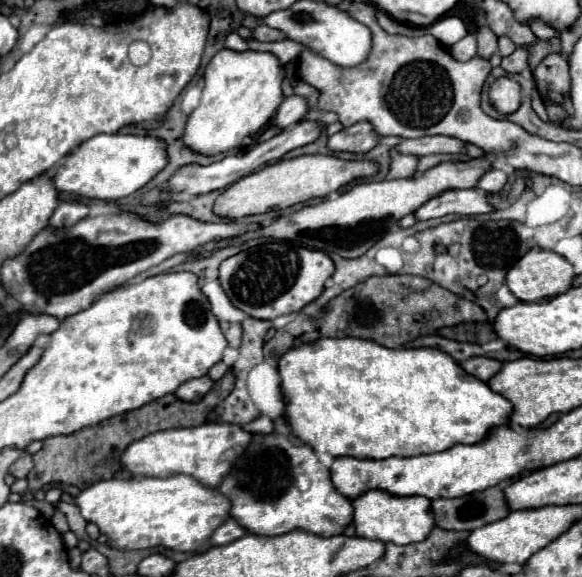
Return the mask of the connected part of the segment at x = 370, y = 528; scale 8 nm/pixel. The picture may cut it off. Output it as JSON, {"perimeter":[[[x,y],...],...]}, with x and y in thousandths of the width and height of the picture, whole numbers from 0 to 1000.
{"perimeter":[[[634,849],[610,863],[603,873],[610,880],[607,912],[617,929],[634,936],[655,936],[662,943],[710,943],[730,936],[741,915],[747,915],[747,894],[741,894],[741,867],[727,860],[686,863],[655,849]]]}

